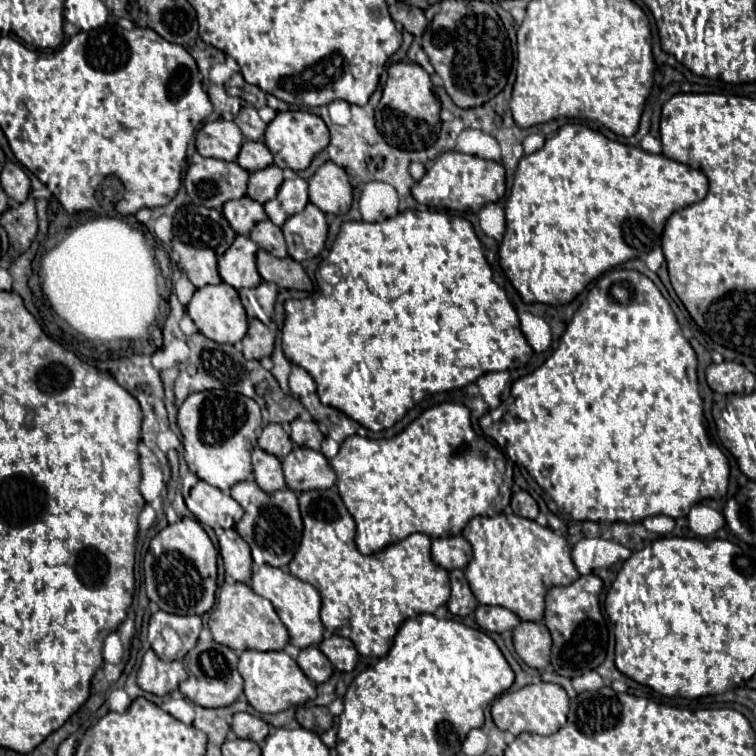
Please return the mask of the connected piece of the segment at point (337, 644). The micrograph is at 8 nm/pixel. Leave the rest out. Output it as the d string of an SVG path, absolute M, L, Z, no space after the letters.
M332 634L326 640L322 640L318 648L332 662L332 666L340 672L352 672L356 662L358 662L358 652L348 638Z

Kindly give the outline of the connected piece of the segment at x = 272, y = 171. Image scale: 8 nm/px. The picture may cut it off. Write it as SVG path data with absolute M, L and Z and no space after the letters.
M268 166L264 170L252 172L250 180L248 180L248 196L260 204L276 198L276 192L282 184L282 170L278 166Z

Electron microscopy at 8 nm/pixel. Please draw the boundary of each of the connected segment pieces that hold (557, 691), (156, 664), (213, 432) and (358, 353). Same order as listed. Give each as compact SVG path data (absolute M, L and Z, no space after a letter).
M538 682L538 684L528 684L516 692L506 692L498 696L490 708L494 724L500 730L508 730L514 736L522 732L534 732L534 734L554 734L560 730L566 722L568 714L568 694L562 686L550 684L550 682Z
M148 650L142 658L138 670L138 686L144 692L166 696L178 688L180 682L188 678L182 662L164 662L152 650Z
M206 390L190 394L178 410L184 460L204 482L230 492L236 482L252 478L250 454L256 446L256 428L262 424L260 406L242 394L226 390Z
M406 210L406 212L396 214L394 218L386 218L384 222L372 222L372 224L370 222L344 222L336 242L332 244L328 260L327 258L323 260L316 272L316 281L319 290L316 290L314 296L302 300L290 299L284 304L282 350L292 364L304 368L314 378L316 388L318 388L318 398L322 404L344 412L348 418L356 420L358 424L362 424L368 430L378 432L378 430L394 426L398 420L404 418L404 414L408 410L412 410L428 394L464 388L464 386L476 382L486 372L512 369L514 363L525 364L532 356L532 348L528 346L528 342L520 330L518 314L510 306L504 290L492 280L492 270L484 258L482 244L476 238L474 228L466 218L450 216L448 212Z

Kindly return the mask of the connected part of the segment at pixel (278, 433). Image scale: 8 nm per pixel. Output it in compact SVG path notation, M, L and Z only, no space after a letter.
M268 424L258 436L258 446L276 458L284 458L292 450L292 440L280 424Z

